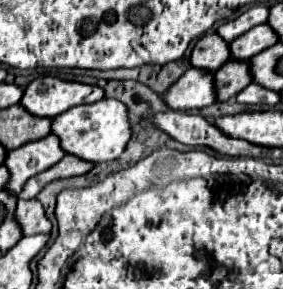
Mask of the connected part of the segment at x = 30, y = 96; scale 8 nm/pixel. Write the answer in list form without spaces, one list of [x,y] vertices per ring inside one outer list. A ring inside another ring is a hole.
[[[41,76],[25,88],[21,106],[29,114],[41,118],[55,118],[73,106],[91,104],[101,100],[103,96],[105,92],[99,86],[65,82],[53,76]]]

